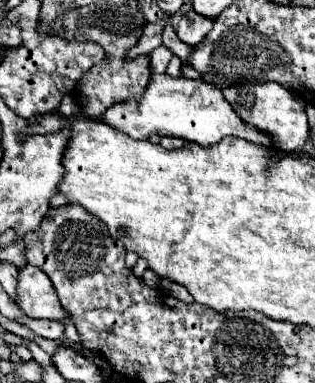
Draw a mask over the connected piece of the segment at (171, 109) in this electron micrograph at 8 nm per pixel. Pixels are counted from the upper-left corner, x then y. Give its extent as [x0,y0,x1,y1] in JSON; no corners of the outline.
[99,75,275,149]

